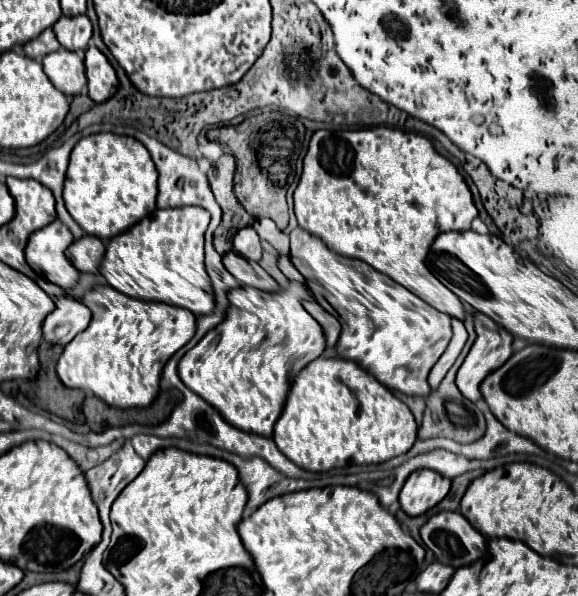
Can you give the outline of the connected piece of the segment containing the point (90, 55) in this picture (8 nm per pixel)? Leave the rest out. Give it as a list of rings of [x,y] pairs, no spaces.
[[[93,44],[85,50],[85,74],[89,80],[91,100],[103,102],[115,94],[115,90],[119,86],[115,70],[109,64],[109,60]]]

